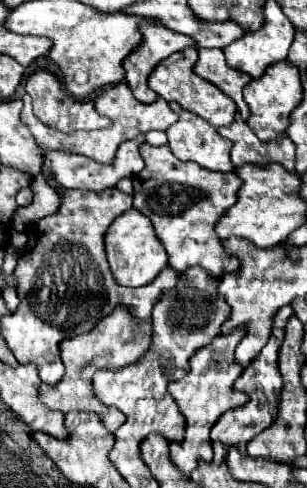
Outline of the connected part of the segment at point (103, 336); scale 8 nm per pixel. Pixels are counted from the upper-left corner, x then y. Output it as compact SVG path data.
M119 306L115 308L115 312L111 312L107 318L103 318L101 322L97 322L93 326L93 330L75 336L69 344L65 340L65 346L59 344L61 350L61 358L67 364L67 372L61 378L61 382L57 382L55 386L41 386L39 388L39 396L41 402L47 408L59 410L63 414L71 412L71 410L85 410L85 412L95 412L101 418L101 424L105 424L105 428L109 428L109 432L115 432L123 422L125 416L117 410L117 408L109 408L105 404L101 404L99 400L95 400L93 390L91 390L91 378L95 372L99 370L113 370L113 368L123 368L131 362L137 362L151 346L151 320L133 320L129 316L129 312Z

